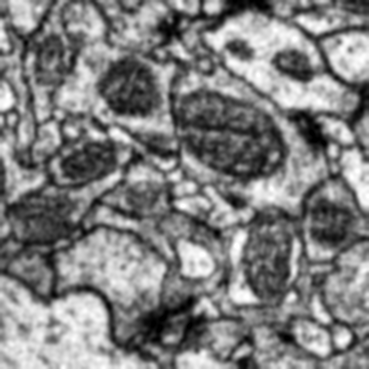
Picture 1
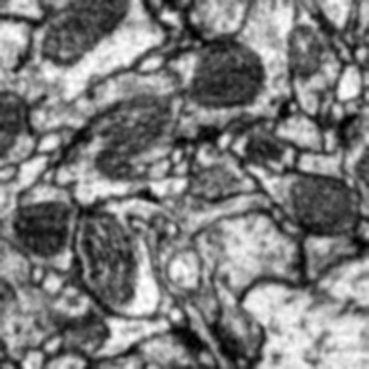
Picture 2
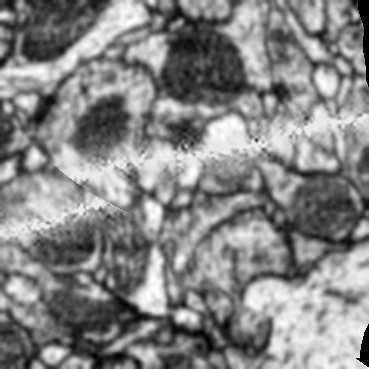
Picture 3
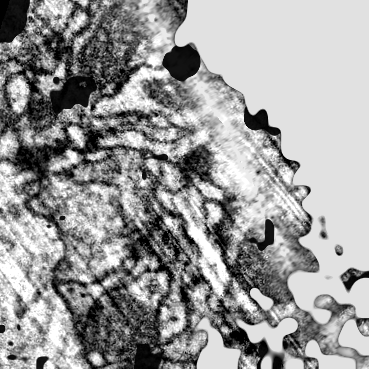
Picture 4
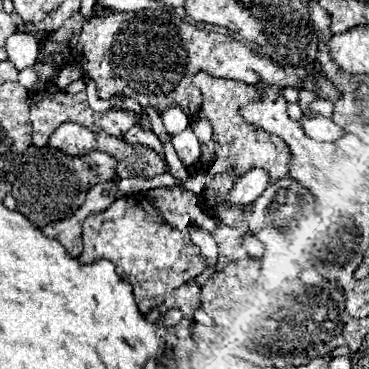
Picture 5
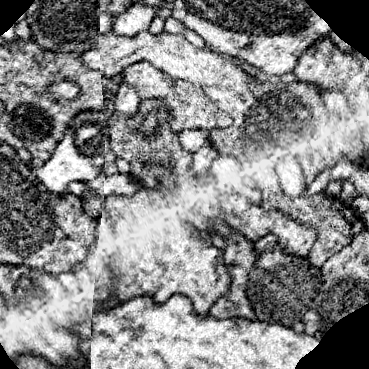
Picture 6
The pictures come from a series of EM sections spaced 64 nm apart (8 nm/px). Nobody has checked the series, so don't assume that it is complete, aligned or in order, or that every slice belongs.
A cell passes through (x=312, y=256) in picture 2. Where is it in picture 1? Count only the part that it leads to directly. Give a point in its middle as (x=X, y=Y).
(x=33, y=270)

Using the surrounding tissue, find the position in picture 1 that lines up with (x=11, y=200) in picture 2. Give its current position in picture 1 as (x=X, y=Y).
(x=365, y=193)

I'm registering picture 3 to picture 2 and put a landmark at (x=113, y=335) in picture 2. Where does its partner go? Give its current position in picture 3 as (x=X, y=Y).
(x=116, y=332)

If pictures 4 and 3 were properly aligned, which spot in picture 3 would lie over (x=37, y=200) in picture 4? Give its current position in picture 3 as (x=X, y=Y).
(x=255, y=341)

